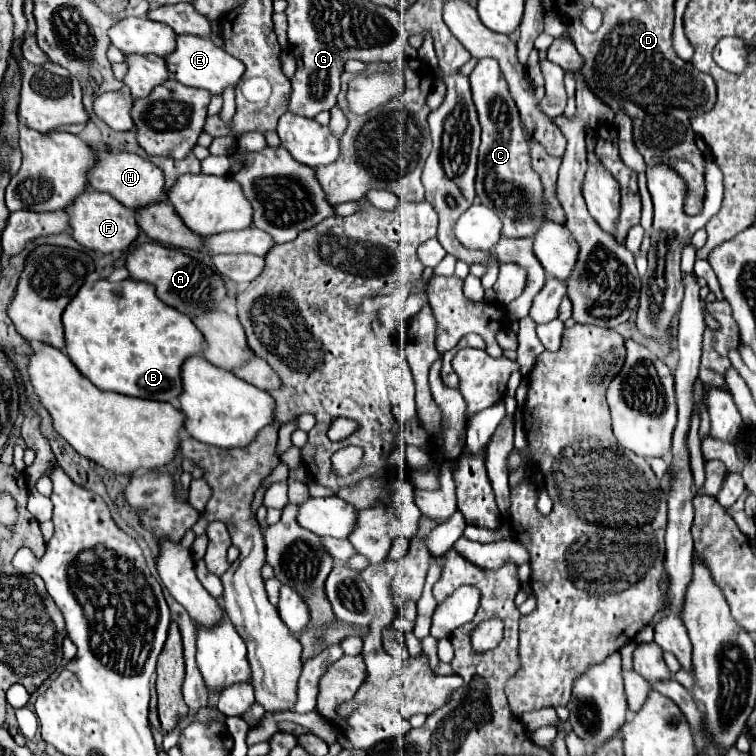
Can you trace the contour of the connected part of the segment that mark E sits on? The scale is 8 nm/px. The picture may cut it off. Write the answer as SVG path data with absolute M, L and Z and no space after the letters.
M178 35L178 47L174 53L166 57L166 65L170 73L188 87L202 87L212 95L222 95L226 87L236 87L240 77L244 75L244 63L226 53L224 49L216 47L208 37L192 37L192 35Z

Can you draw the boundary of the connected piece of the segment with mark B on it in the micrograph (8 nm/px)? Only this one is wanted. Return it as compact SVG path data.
M98 279L94 283L84 283L84 289L80 289L80 293L76 293L76 297L68 303L64 315L62 315L62 323L64 323L64 333L66 333L66 353L68 357L72 359L72 363L78 367L80 373L84 373L84 377L88 377L98 389L102 391L114 391L114 393L120 393L120 395L132 395L132 397L142 397L142 399L154 399L154 401L168 401L172 403L174 407L178 407L178 397L182 393L182 379L180 379L180 373L182 373L182 363L192 357L192 355L200 355L202 349L204 349L204 337L202 333L198 331L198 327L192 323L190 317L186 317L184 313L176 311L174 307L168 307L164 305L156 293L154 293L154 287L148 285L148 283L142 283L142 281L134 281L134 279L126 279L126 281L120 281L120 283L112 283L108 279Z

